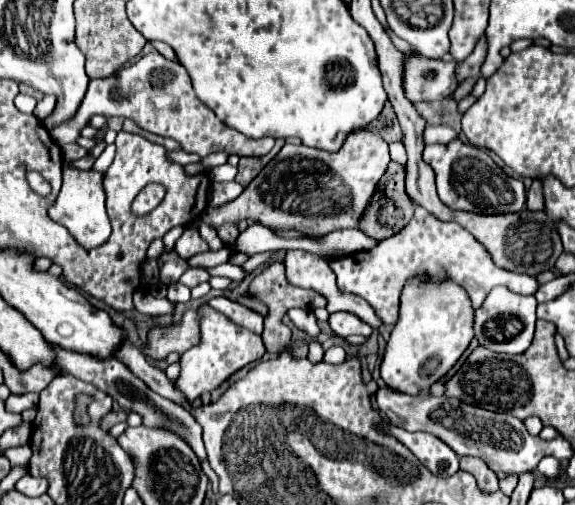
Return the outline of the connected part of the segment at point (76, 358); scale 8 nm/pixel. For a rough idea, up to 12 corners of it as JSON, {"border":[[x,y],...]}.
{"border":[[55,350],[55,362],[113,396],[145,426],[185,438],[207,458],[199,422],[161,398],[117,358]]}

